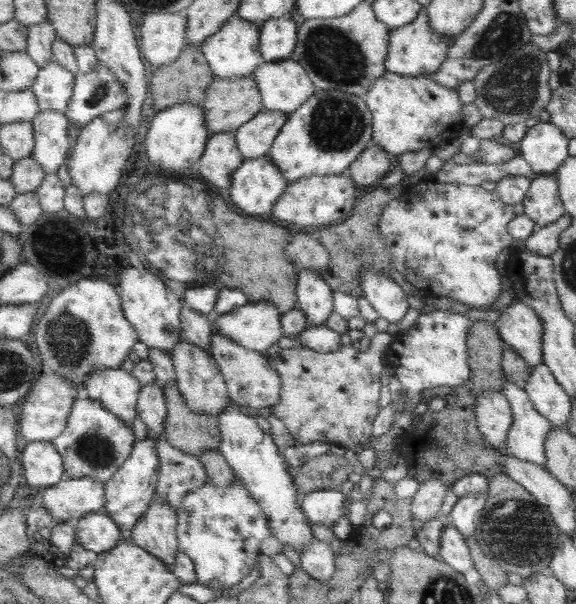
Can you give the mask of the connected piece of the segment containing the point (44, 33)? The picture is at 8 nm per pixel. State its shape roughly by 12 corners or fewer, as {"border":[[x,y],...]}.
{"border":[[48,20],[28,27],[26,52],[43,69],[53,60],[56,29]]}

